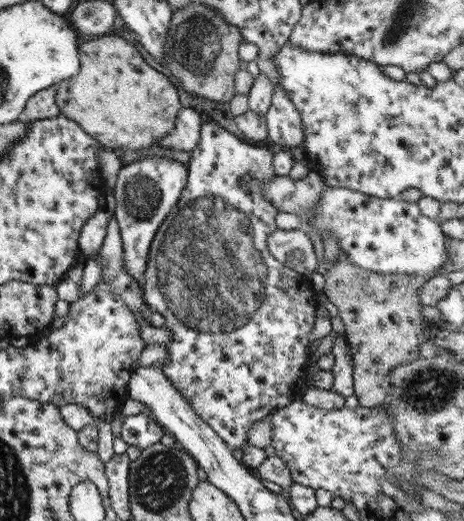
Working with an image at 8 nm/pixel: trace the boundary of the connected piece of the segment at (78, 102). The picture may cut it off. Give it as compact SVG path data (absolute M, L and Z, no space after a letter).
M115 34L102 35L91 41L80 42L77 56L80 64L77 74L55 84L54 101L61 115L71 118L85 134L95 138L101 146L107 146L116 152L145 149L169 134L177 112L182 109L176 86L165 75L149 68L131 43Z

